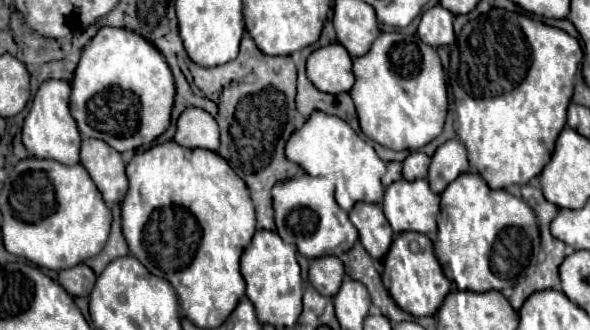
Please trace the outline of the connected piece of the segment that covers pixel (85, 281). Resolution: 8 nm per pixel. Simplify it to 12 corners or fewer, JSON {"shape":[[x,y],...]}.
{"shape":[[85,263],[59,271],[59,285],[87,297],[95,273]]}

